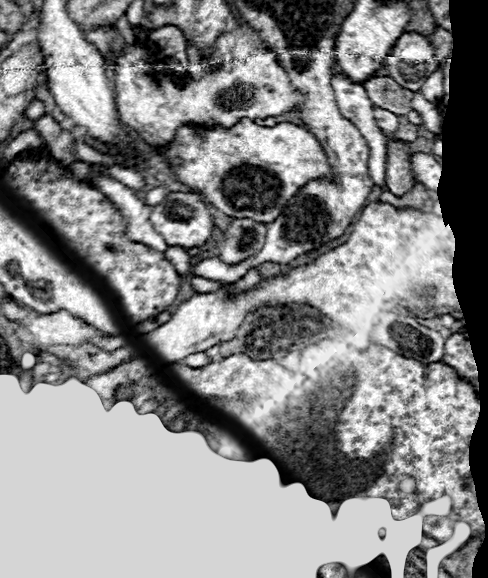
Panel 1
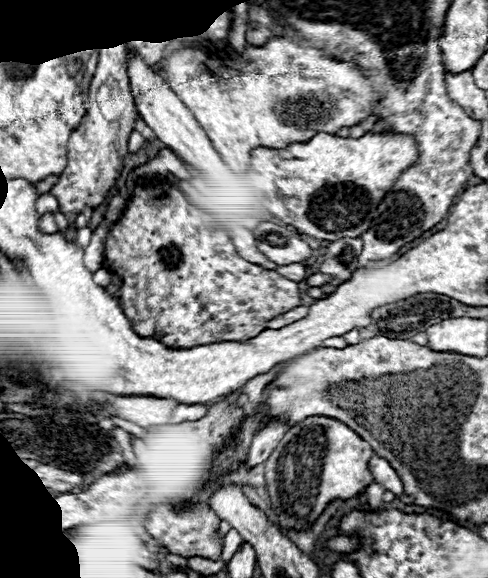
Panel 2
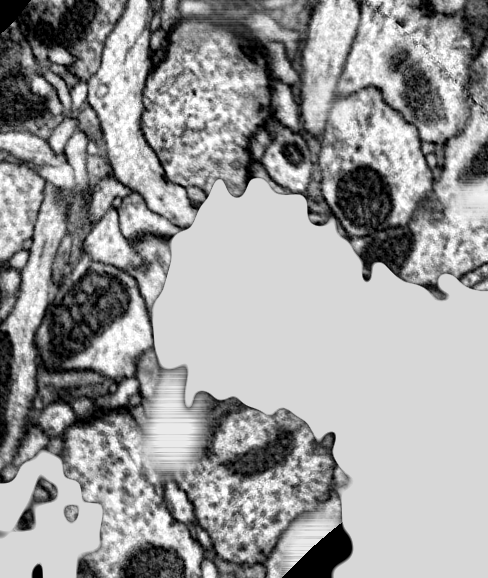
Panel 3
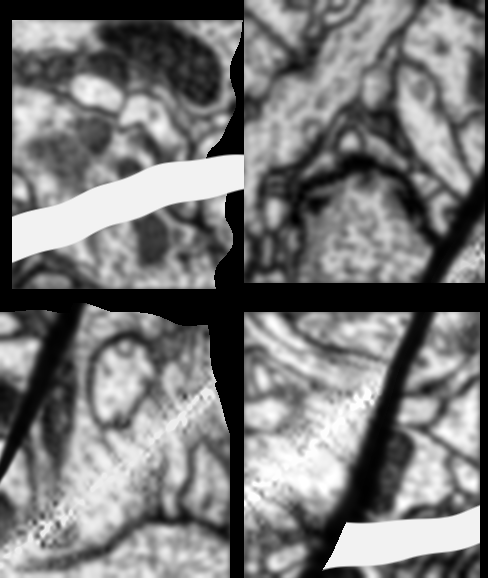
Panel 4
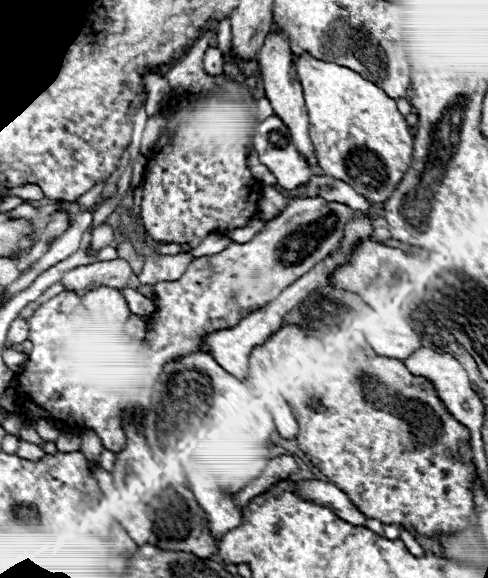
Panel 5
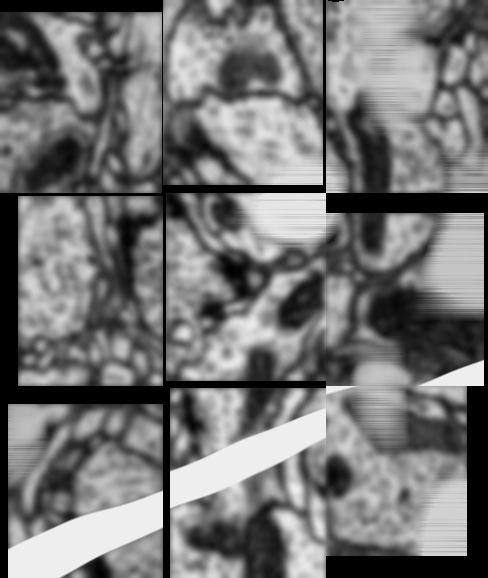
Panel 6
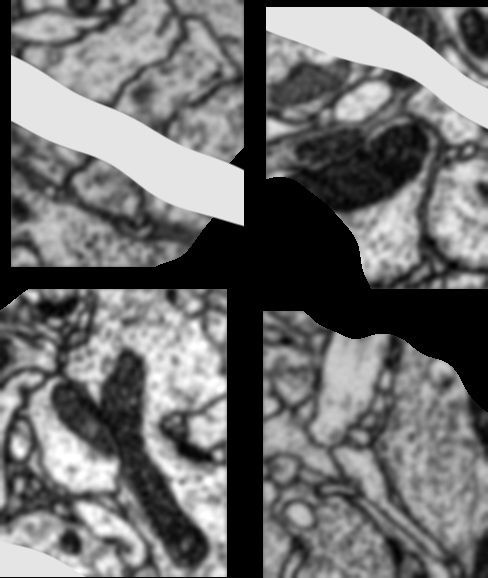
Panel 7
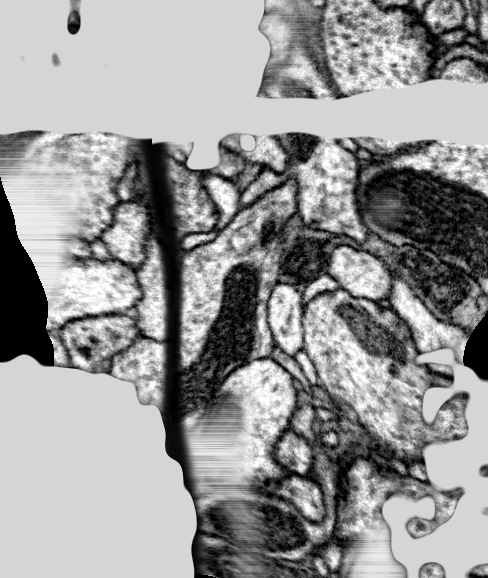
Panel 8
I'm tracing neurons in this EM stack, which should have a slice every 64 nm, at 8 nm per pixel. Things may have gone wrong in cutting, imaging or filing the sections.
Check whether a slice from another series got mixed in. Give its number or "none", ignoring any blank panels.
none

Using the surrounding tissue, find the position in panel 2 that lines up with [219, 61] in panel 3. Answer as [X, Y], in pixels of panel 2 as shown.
[160, 230]

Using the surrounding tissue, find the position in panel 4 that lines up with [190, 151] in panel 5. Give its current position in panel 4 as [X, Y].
[350, 235]

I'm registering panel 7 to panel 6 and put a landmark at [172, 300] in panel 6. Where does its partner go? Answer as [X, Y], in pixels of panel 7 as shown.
[326, 535]

